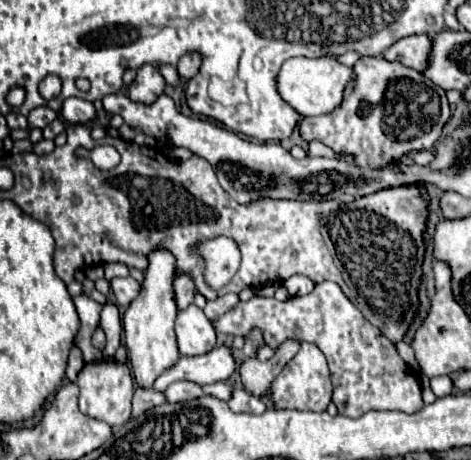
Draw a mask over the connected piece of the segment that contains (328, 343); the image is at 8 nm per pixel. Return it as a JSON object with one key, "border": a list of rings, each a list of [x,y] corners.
{"border":[[[333,281],[319,283],[309,295],[289,297],[287,301],[277,301],[275,297],[253,297],[249,301],[241,301],[235,309],[213,321],[213,327],[229,335],[245,335],[251,327],[259,327],[265,345],[273,351],[277,351],[287,339],[315,343],[329,363],[333,403],[343,417],[357,419],[371,409],[415,413],[423,407],[417,375],[399,357],[395,345],[361,315],[361,311]]]}

